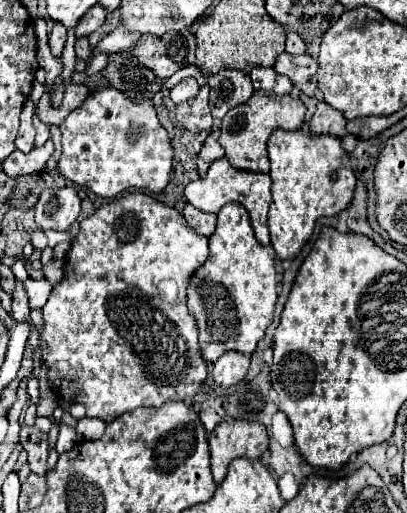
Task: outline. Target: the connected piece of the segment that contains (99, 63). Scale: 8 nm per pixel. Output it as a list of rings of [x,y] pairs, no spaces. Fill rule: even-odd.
[[[97,54],[97,56],[93,56],[93,60],[91,60],[91,64],[87,66],[87,70],[85,70],[85,74],[95,74],[95,72],[101,72],[103,68],[107,66],[107,54]]]

